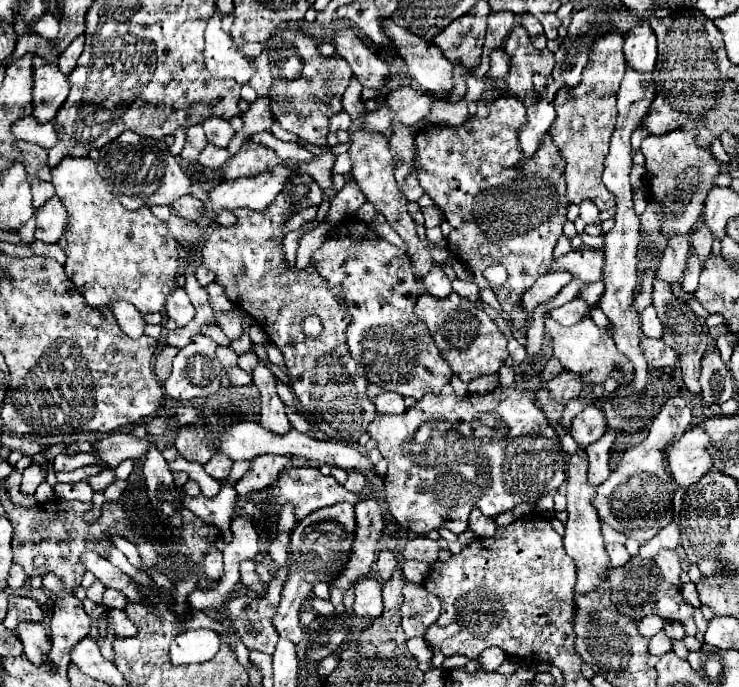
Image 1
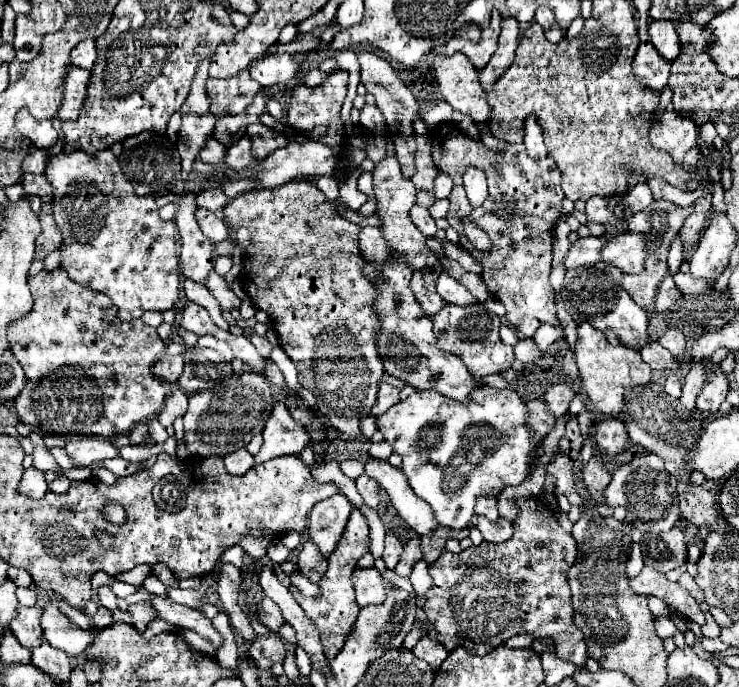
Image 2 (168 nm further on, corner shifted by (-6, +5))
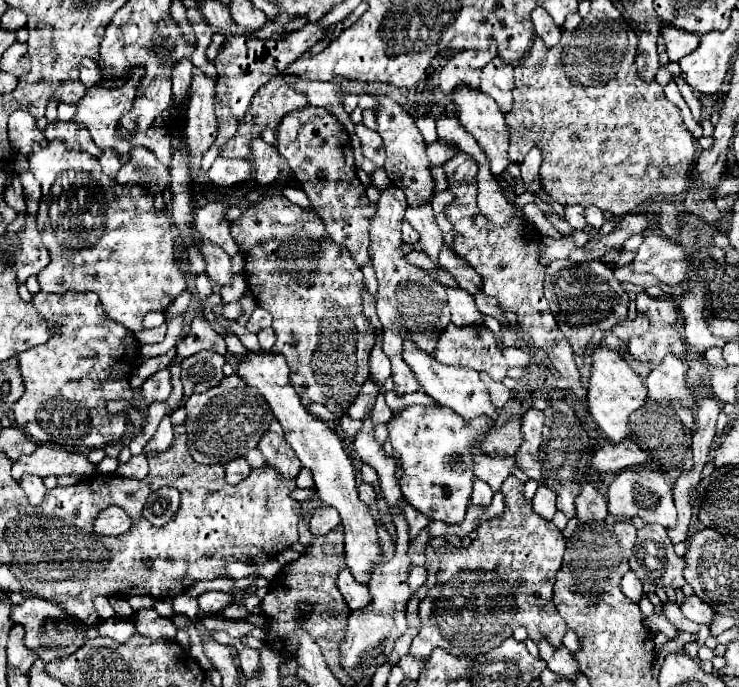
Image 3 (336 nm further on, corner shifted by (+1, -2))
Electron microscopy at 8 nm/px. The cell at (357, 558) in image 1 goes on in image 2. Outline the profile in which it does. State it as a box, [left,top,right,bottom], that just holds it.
[326,507,370,577]

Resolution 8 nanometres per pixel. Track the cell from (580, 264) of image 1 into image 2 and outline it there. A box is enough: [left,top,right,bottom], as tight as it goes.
[600,233,644,273]

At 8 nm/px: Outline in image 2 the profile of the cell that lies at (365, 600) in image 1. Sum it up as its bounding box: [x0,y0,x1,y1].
[352,567,386,607]

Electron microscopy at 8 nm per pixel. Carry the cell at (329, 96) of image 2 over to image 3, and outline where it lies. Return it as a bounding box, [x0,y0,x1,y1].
[277,108,375,268]

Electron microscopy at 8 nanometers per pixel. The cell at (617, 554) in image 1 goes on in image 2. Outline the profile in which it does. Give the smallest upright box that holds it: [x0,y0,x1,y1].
[626,545,644,577]

